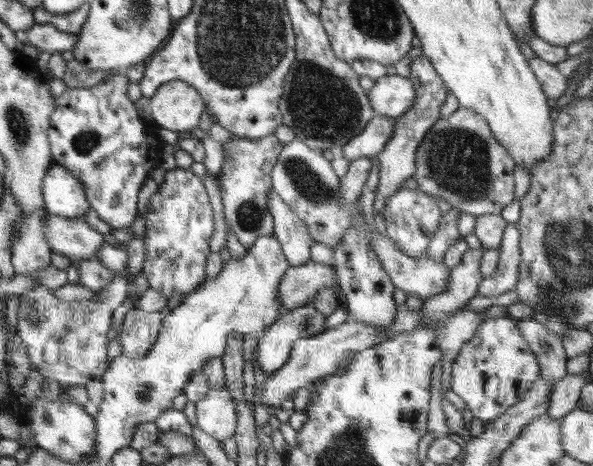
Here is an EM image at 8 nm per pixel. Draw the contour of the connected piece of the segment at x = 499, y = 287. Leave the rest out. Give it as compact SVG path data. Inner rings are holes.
M508 223L504 228L499 251L497 270L491 277L484 277L478 286L478 294L482 297L498 296L512 291L517 286L520 265L519 229L515 224Z

